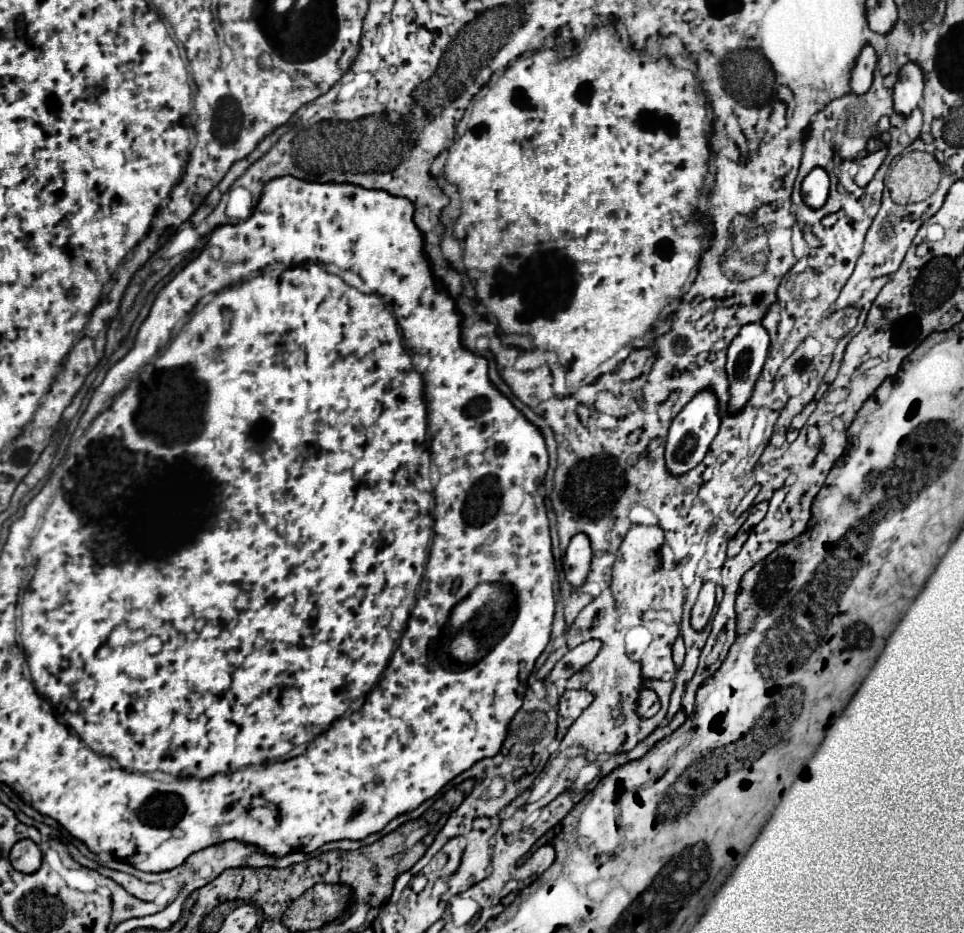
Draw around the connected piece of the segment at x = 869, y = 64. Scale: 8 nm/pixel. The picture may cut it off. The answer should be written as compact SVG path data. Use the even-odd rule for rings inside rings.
M867 44L861 54L857 56L855 64L853 64L853 70L851 70L851 90L855 94L865 94L869 88L871 88L871 80L873 80L873 70L875 70L875 64L877 64L877 56L875 56L875 50Z

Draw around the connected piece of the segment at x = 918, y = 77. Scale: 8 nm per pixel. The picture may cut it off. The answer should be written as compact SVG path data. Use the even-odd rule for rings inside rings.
M909 62L905 64L905 68L901 68L899 78L895 82L893 94L895 112L909 114L913 108L919 106L921 98L923 98L923 70L919 68L917 62Z

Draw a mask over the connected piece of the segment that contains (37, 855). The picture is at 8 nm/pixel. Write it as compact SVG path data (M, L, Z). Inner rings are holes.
M19 840L9 854L9 860L15 870L31 874L41 866L41 850L33 840Z

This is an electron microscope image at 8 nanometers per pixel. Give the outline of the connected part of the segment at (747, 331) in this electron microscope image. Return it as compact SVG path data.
M759 322L745 324L727 352L727 376L731 402L729 410L737 412L749 400L769 350L769 334Z

